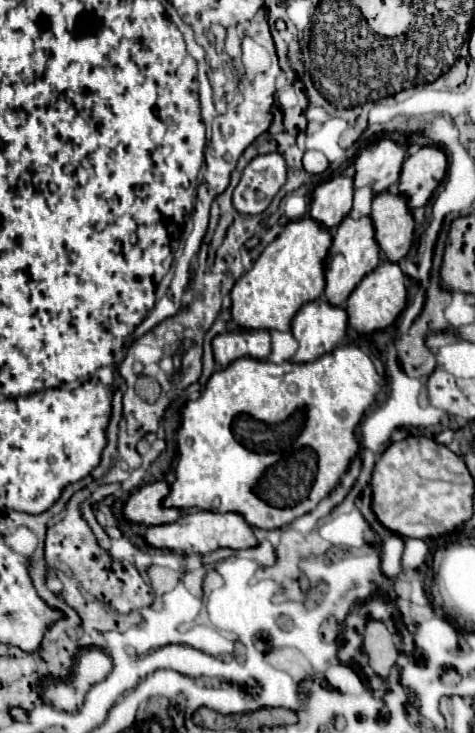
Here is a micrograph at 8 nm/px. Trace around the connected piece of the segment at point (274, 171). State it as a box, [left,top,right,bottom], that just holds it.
[234,153,286,213]

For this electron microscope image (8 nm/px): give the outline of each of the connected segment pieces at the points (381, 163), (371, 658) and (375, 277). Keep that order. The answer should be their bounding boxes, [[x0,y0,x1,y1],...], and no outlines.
[[354,139,406,191],[364,621,398,679],[348,261,406,335]]

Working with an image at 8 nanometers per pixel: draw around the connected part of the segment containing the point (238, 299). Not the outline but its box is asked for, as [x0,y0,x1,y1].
[230,215,332,331]

